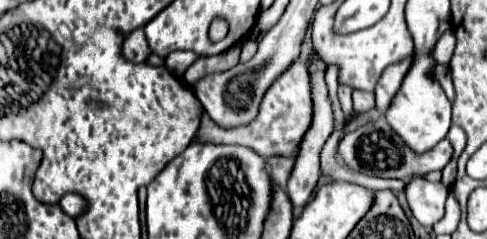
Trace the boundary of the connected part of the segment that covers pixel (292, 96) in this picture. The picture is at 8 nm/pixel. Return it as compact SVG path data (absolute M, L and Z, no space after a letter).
M303 61L293 63L293 67L289 67L289 71L285 71L285 75L281 75L281 79L277 79L273 83L273 87L269 87L269 91L265 93L265 99L261 101L261 109L259 115L247 123L247 125L239 125L233 129L225 129L221 125L217 125L205 111L201 113L201 123L199 123L199 131L195 135L195 143L235 143L235 145L245 145L251 147L253 151L257 151L261 157L291 157L295 159L299 153L299 145L305 137L305 133L309 131L313 121L313 93L311 93L311 75L309 75L309 67Z

